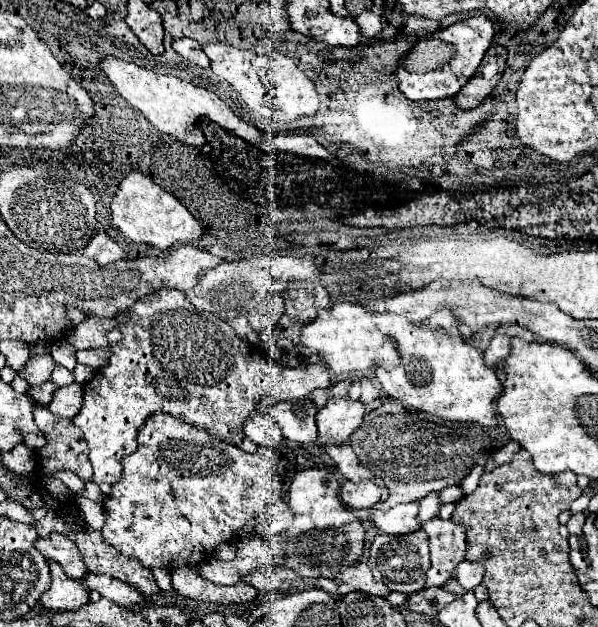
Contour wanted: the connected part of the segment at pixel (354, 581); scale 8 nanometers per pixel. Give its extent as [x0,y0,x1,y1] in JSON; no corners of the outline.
[332,564,390,598]

